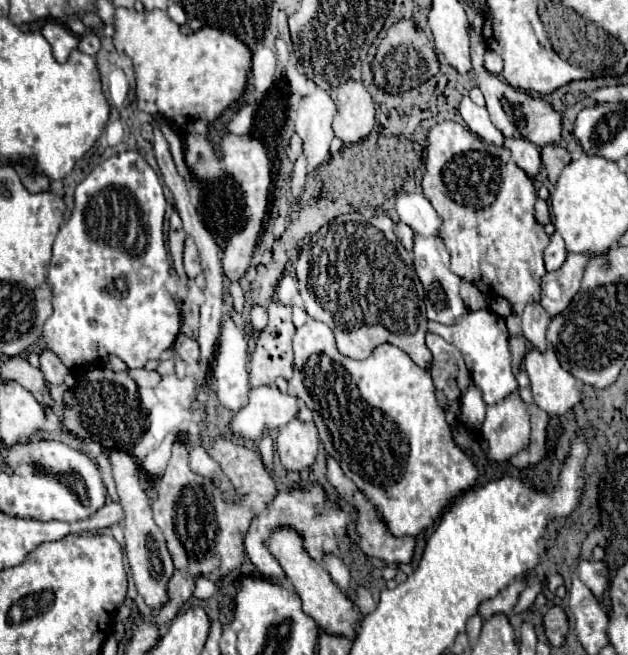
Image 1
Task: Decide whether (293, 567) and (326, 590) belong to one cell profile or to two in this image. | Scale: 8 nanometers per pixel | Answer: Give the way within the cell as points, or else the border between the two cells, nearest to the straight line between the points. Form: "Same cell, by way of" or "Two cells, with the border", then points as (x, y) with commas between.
Same cell, by way of (301, 566)

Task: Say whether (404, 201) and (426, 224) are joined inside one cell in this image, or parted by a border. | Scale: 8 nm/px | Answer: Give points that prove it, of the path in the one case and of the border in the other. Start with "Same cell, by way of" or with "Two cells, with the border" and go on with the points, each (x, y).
Same cell, by way of (423, 209)

